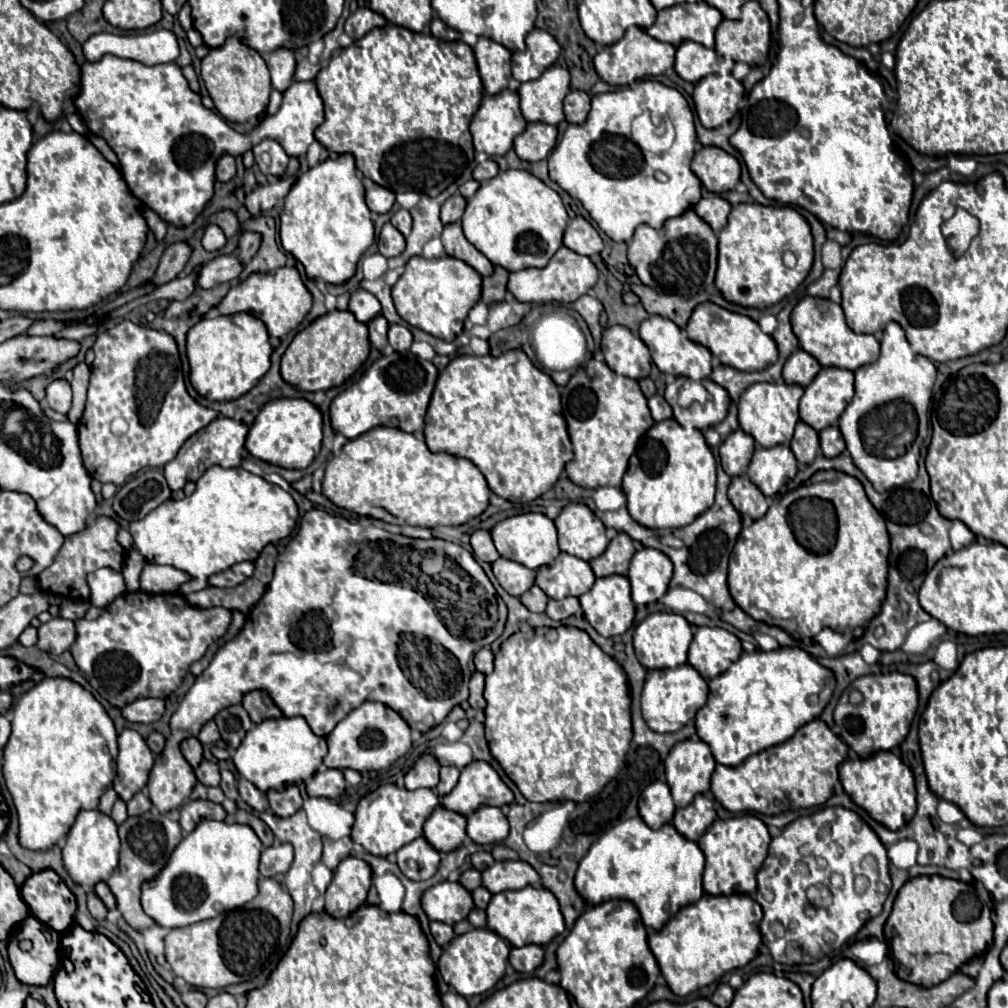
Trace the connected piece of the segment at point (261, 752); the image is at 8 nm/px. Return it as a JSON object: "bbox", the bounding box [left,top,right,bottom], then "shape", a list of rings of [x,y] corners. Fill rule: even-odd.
{"bbox":[232,718,326,790],"shape":[[[278,718],[278,720],[264,720],[256,724],[238,750],[234,752],[232,760],[236,770],[242,778],[252,782],[258,790],[284,790],[286,786],[302,784],[312,778],[318,768],[322,766],[322,758],[326,756],[326,746],[320,746],[322,738],[316,736],[304,718]]]}

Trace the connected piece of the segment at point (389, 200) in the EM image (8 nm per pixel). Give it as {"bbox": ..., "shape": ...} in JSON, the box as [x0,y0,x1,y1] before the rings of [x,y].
{"bbox":[366,184,394,214],"shape":[[[372,184],[366,188],[366,204],[372,212],[386,214],[386,212],[390,212],[390,208],[394,204],[394,194],[378,184]]]}

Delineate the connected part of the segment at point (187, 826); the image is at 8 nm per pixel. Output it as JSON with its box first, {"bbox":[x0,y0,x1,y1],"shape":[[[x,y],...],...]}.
{"bbox":[180,800,226,834],"shape":[[[190,800],[180,810],[180,826],[186,834],[190,834],[200,820],[224,820],[224,818],[226,810],[210,800]]]}

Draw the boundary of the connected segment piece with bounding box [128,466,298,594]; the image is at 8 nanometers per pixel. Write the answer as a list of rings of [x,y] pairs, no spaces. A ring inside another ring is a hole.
[[[210,466],[202,478],[196,482],[196,490],[192,496],[186,496],[182,500],[166,500],[156,510],[148,512],[138,522],[132,522],[128,526],[134,546],[138,536],[138,552],[154,564],[170,564],[178,570],[184,570],[192,576],[190,582],[180,586],[182,594],[192,594],[198,590],[204,590],[208,586],[208,578],[216,572],[222,572],[238,562],[244,560],[256,560],[262,548],[270,542],[284,540],[292,534],[298,520],[298,506],[294,498],[282,490],[276,484],[266,482],[262,476],[256,476],[252,472],[246,472],[242,468],[222,468],[222,466]]]

